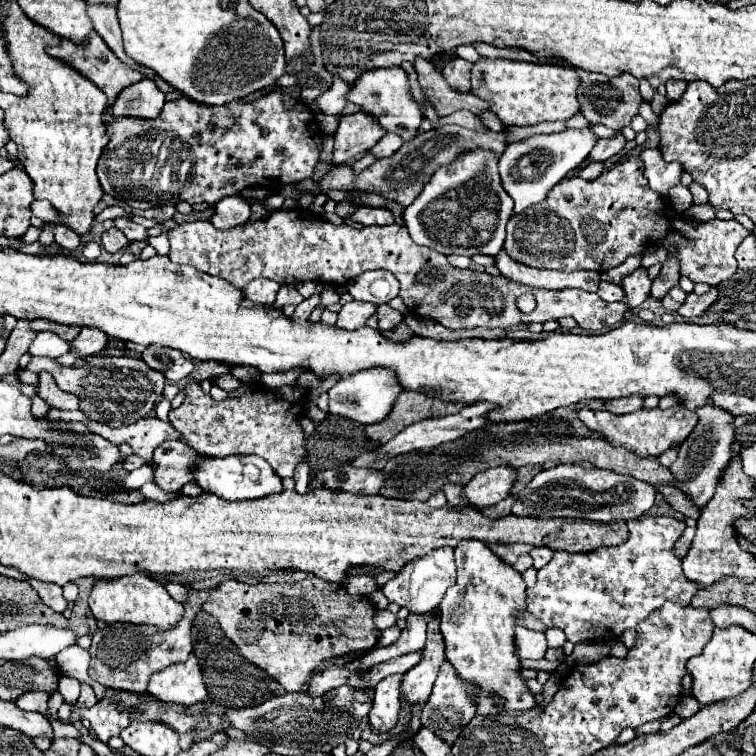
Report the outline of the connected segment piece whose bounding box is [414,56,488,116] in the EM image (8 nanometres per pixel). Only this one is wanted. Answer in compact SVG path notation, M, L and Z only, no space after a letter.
M418 56L414 66L418 72L418 80L422 84L424 96L426 96L426 100L430 100L436 106L438 116L448 116L462 108L478 114L488 108L488 104L484 100L476 98L472 92L454 90L432 62L424 62L424 58Z

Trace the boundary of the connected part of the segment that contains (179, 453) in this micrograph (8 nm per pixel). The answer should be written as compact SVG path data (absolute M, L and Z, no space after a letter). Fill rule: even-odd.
M166 440L154 450L154 462L158 464L154 482L166 492L180 490L184 484L194 484L196 464L202 460L208 460L208 456L198 454L180 440Z

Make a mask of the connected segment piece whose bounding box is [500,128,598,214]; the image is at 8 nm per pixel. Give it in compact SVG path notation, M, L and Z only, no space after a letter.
M568 128L560 134L540 134L520 142L512 142L500 158L500 178L504 190L514 200L514 212L520 214L524 208L542 202L548 196L548 192L568 176L568 172L576 170L588 158L596 140L598 138L590 128Z

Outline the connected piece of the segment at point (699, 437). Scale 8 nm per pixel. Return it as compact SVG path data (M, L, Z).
M706 402L706 406L698 406L698 424L694 426L692 434L680 444L680 454L672 464L676 480L680 480L680 490L692 498L694 504L700 508L712 498L714 488L720 480L722 470L730 464L732 458L732 444L736 440L734 416L724 408L718 408L714 402Z

